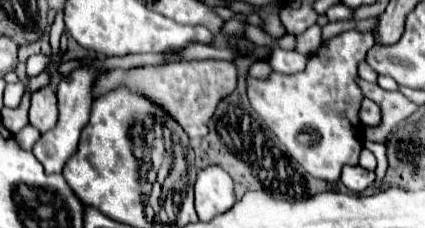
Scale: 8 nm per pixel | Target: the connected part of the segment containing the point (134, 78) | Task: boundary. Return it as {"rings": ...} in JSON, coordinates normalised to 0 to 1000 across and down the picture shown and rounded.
{"rings":[[[421,268],[388,276],[374,294],[318,294],[304,311],[261,303],[228,346],[224,425],[261,399],[266,382],[299,373],[322,408],[360,434],[365,461],[384,469],[435,575],[449,610],[482,601],[492,583],[492,522],[501,487],[529,417],[544,417],[558,382],[558,285],[548,268]]]}

